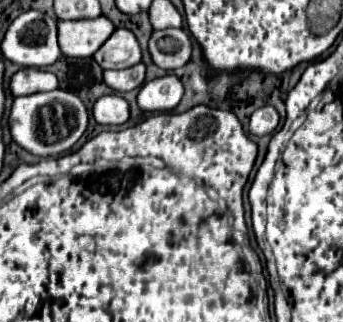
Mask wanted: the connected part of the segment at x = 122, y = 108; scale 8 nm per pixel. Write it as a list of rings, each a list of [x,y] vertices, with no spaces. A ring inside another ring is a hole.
[[[103,95],[103,99],[97,99],[93,115],[101,125],[121,125],[129,119],[129,103],[119,95]]]

